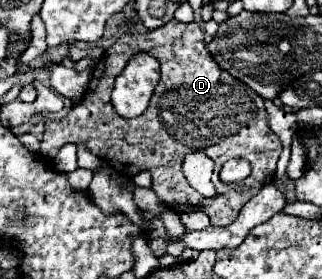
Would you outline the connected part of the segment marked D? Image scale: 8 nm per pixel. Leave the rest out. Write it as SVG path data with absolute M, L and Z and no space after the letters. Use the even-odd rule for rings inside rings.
M171 19L167 25L151 33L125 33L103 53L91 73L91 81L83 99L73 105L65 117L45 121L45 133L39 151L53 159L67 143L85 143L91 153L95 153L101 161L111 163L113 167L123 165L135 167L137 171L149 171L153 175L153 191L161 197L163 203L167 203L167 207L203 207L211 213L211 223L221 227L233 223L241 207L251 197L255 197L263 185L273 181L277 159L281 155L281 141L269 129L263 97L215 65L215 59L207 51L199 23L185 25L177 19ZM137 51L145 51L159 61L161 79L155 87L147 111L141 117L123 119L111 107L111 91L115 77L125 69L127 61ZM105 125L117 127L113 127L111 133L105 133ZM193 151L201 151L211 157L217 173L221 171L221 165L233 157L247 159L253 165L253 173L243 183L217 187L217 195L207 199L187 183L181 171L183 157Z

